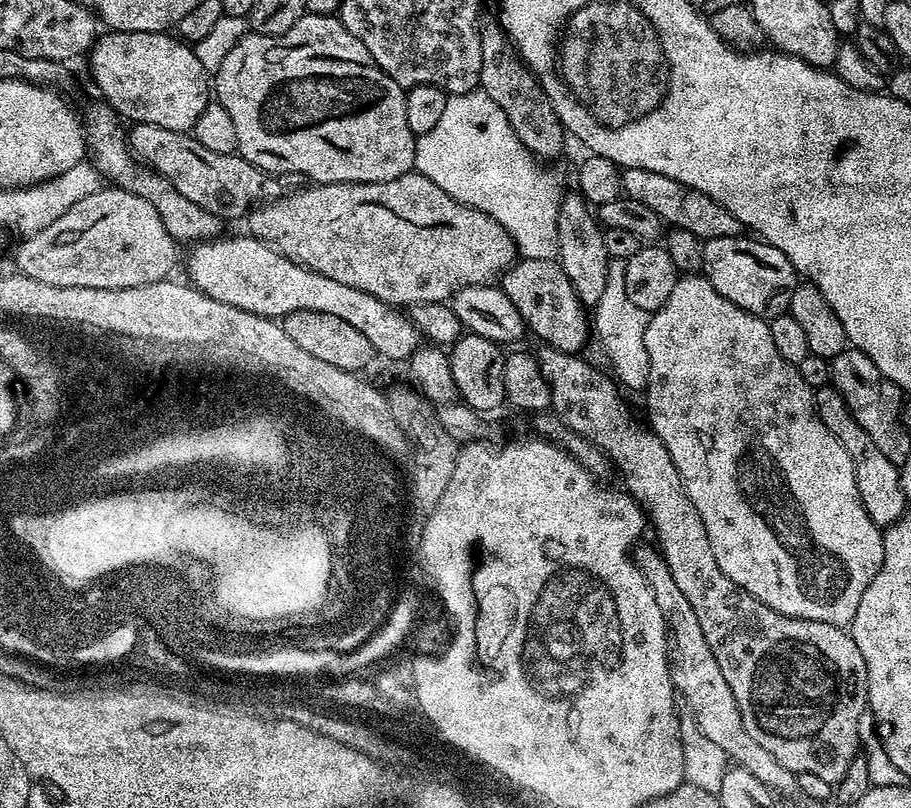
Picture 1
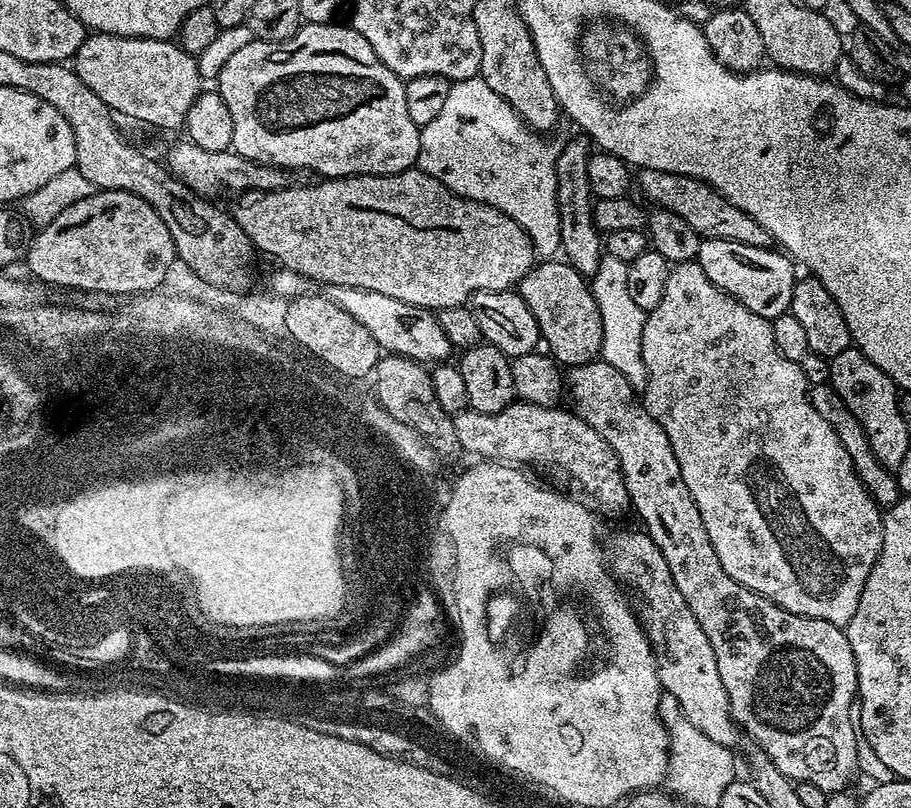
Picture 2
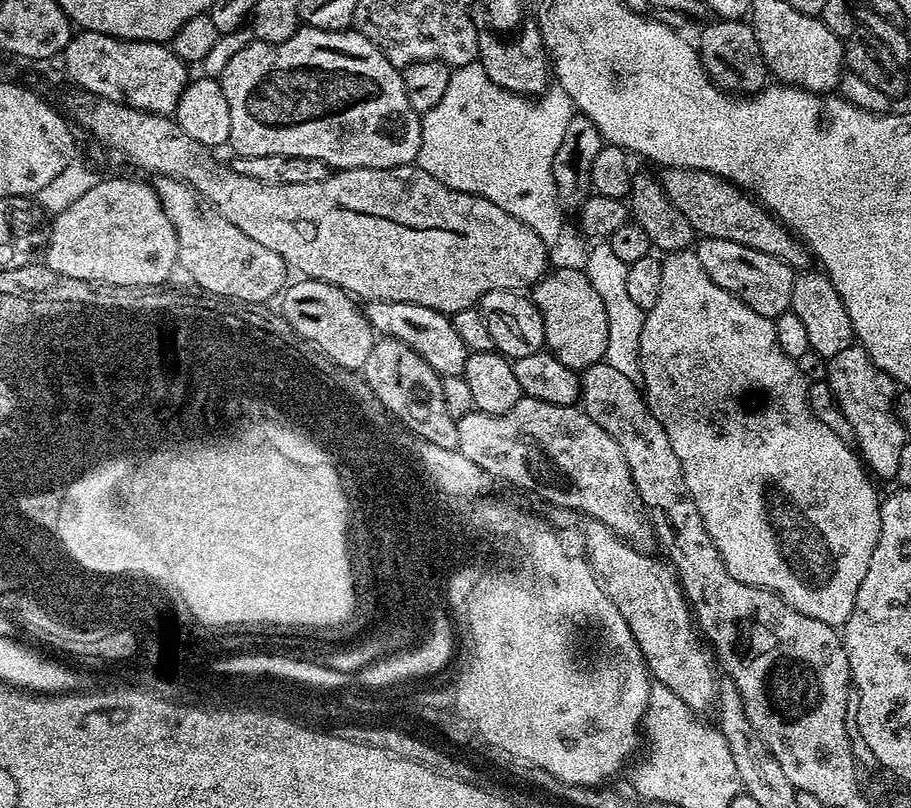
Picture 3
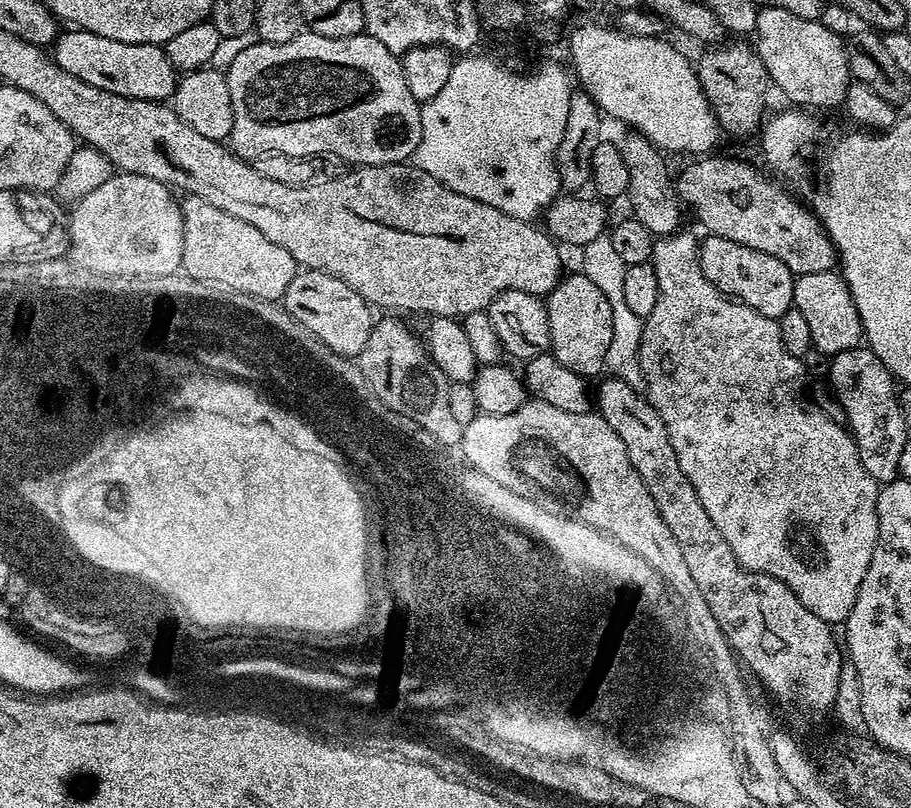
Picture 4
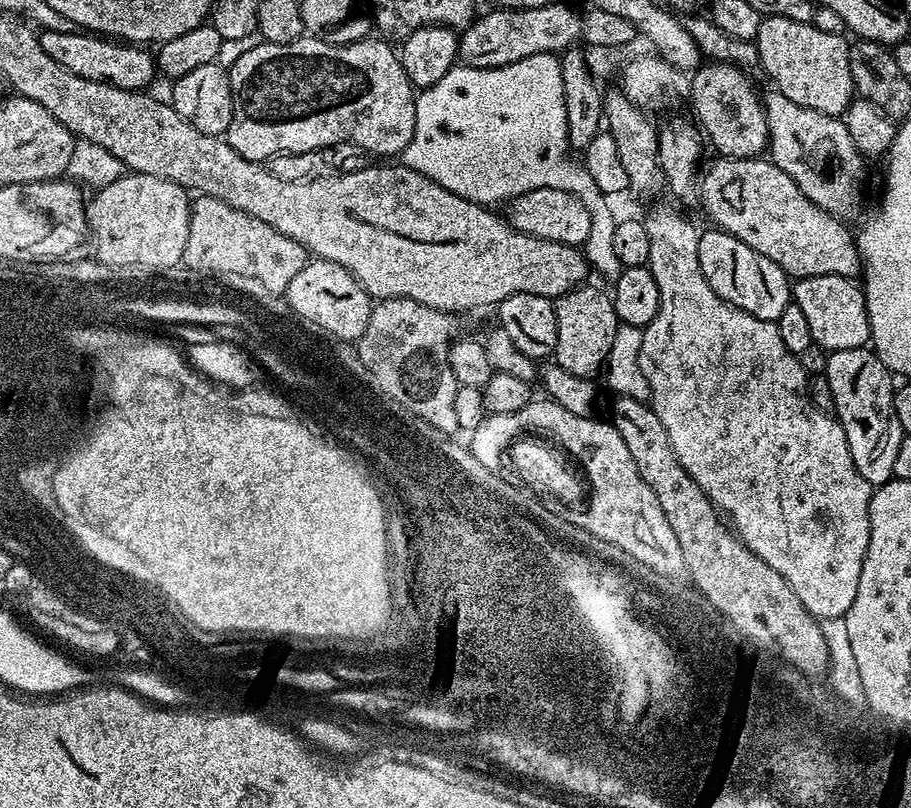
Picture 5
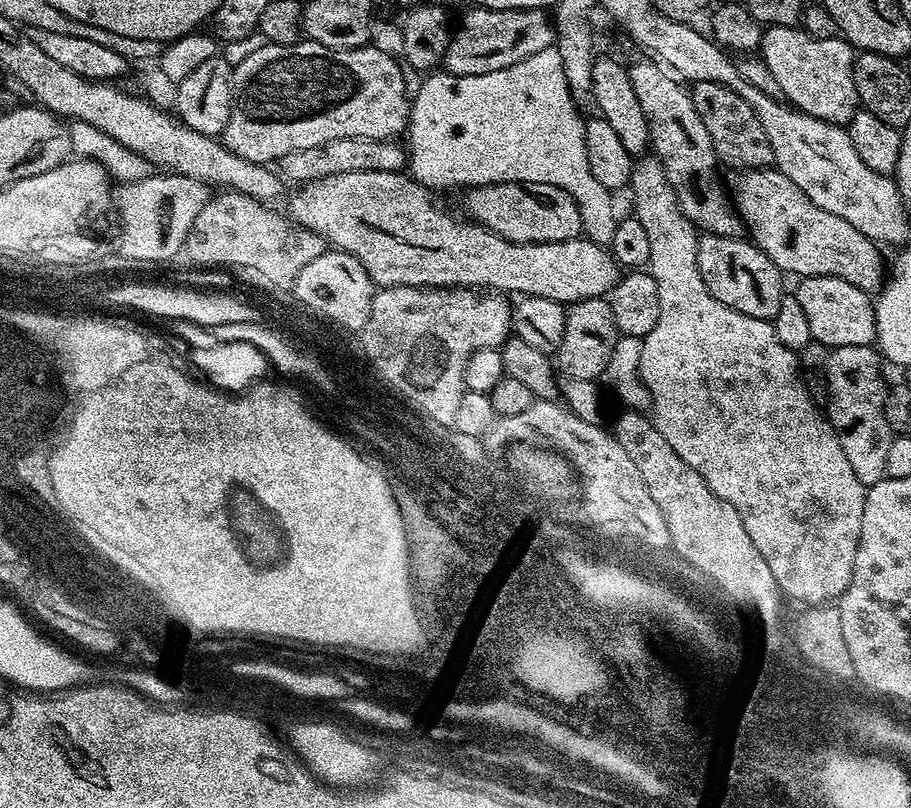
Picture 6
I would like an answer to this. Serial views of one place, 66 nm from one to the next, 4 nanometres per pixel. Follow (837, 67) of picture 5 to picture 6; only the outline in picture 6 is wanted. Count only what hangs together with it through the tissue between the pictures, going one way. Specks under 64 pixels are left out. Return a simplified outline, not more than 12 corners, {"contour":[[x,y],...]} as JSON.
{"contour":[[773,24],[762,55],[795,109],[846,126],[856,56],[839,35]]}

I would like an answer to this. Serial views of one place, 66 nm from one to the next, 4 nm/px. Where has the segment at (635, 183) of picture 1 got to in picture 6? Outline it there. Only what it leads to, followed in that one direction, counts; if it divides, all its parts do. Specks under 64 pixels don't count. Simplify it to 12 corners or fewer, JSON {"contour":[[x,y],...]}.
{"contour":[[775,167],[737,176],[751,243],[796,278],[881,291],[879,243]]}

